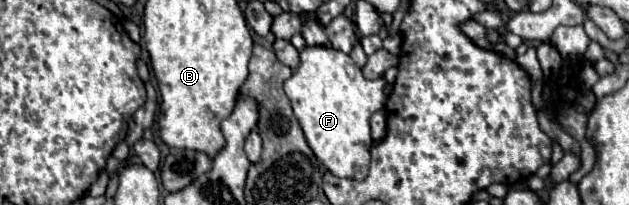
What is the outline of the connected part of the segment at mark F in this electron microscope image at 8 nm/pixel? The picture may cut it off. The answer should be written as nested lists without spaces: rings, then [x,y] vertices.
[[[306,47],[300,51],[300,67],[284,83],[294,115],[306,141],[322,165],[336,177],[364,181],[370,163],[370,117],[384,109],[386,79],[366,79],[350,55],[328,47]]]

